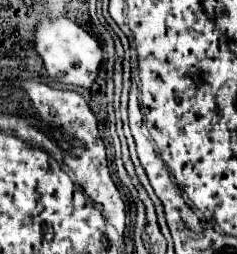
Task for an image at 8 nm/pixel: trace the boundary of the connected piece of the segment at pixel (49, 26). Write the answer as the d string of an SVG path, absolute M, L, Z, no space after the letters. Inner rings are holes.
M41 18L37 32L35 32L35 48L45 62L47 74L53 80L67 84L67 86L75 86L75 88L91 88L95 84L101 64L103 64L103 50L99 42L81 26L77 26L73 20Z

